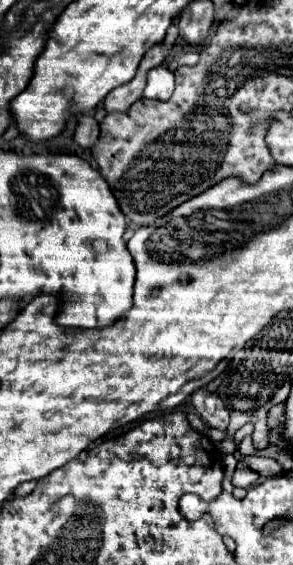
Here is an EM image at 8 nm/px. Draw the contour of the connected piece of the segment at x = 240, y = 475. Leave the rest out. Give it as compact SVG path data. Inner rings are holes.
M239 460L237 470L235 470L235 474L233 474L233 484L235 484L235 486L241 486L241 488L249 488L249 486L253 486L257 480L259 480L259 474L255 474L253 470L249 470L249 468L245 466L245 462Z

